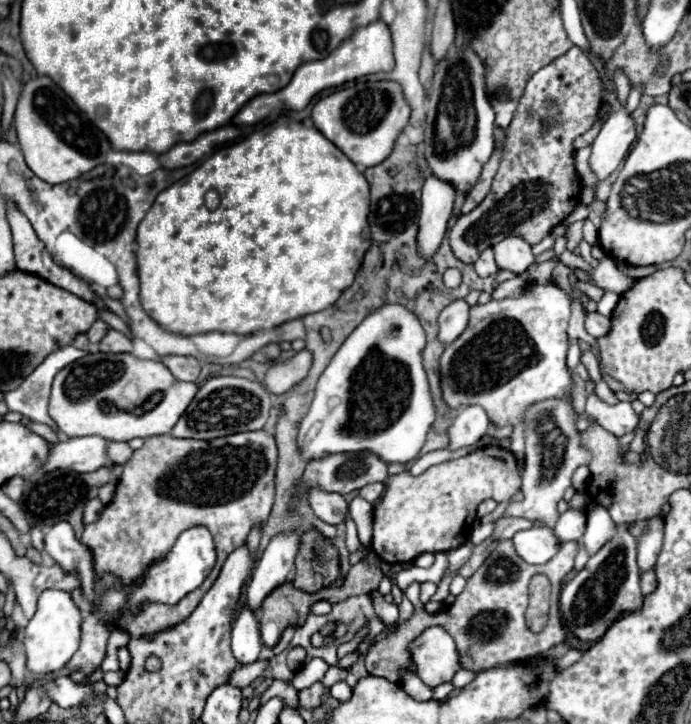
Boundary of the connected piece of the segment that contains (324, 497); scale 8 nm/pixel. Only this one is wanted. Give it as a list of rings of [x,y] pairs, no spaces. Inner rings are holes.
[[[314,489],[308,493],[308,503],[310,503],[314,515],[328,525],[340,525],[346,519],[348,503],[338,493],[324,493],[324,491]]]

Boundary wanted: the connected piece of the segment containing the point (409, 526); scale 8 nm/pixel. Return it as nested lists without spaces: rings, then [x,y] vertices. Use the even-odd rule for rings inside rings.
[[[496,445],[480,447],[470,455],[464,455],[460,459],[452,459],[440,465],[432,465],[428,471],[424,471],[418,477],[412,477],[410,473],[392,475],[386,481],[384,497],[374,505],[374,537],[372,537],[372,549],[374,553],[386,561],[386,563],[404,563],[416,559],[420,553],[438,553],[438,551],[450,551],[460,547],[468,541],[474,519],[476,519],[476,507],[484,501],[494,497],[494,501],[510,501],[514,493],[520,489],[520,475],[516,467],[516,459],[510,451],[500,449]]]

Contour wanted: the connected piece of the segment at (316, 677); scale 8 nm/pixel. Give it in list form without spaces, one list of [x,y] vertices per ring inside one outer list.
[[[312,659],[308,661],[306,665],[302,665],[298,671],[296,671],[296,677],[292,679],[292,685],[300,691],[300,689],[306,689],[310,687],[312,683],[320,681],[324,677],[324,673],[328,671],[328,663],[324,659]]]

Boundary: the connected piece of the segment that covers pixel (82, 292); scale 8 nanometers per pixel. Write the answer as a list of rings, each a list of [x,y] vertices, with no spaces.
[[[8,205],[6,215],[8,215],[8,223],[10,223],[10,227],[12,227],[12,237],[14,237],[14,255],[16,255],[16,267],[18,267],[18,269],[28,271],[28,273],[36,273],[36,275],[40,275],[42,279],[50,281],[52,285],[62,287],[62,289],[66,289],[66,291],[78,295],[80,299],[84,299],[84,301],[88,301],[88,303],[94,303],[94,301],[98,299],[96,293],[90,289],[90,285],[88,285],[86,281],[78,279],[72,271],[68,271],[68,269],[56,265],[56,263],[50,259],[50,255],[46,253],[42,241],[36,237],[32,225],[28,223],[28,219],[26,219],[26,217],[24,217],[24,215],[14,207],[14,205]]]

